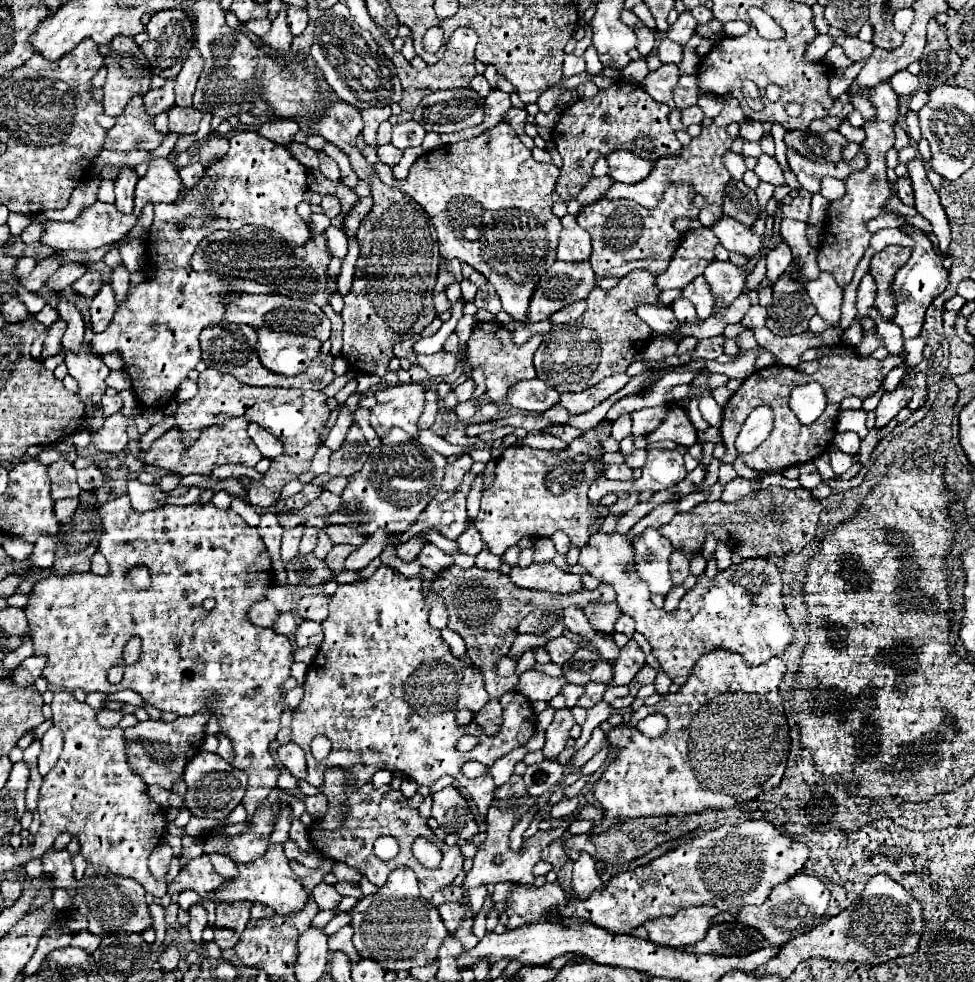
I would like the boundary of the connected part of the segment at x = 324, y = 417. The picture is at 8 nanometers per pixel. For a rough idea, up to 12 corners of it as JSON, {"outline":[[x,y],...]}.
{"outline":[[208,368],[178,404],[188,436],[246,416],[284,452],[250,504],[268,508],[310,470],[328,422],[324,392],[248,386]]}

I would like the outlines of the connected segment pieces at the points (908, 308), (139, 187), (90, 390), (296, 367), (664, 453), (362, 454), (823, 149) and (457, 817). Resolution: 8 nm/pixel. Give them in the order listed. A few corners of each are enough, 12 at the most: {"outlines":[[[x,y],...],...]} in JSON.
{"outlines":[[[908,222],[912,256],[898,268],[892,322],[920,334],[924,312],[948,284],[928,236]],[[154,158],[136,184],[134,214],[148,202],[176,202],[180,176]],[[84,342],[66,354],[68,374],[80,398],[98,406],[110,368]],[[256,332],[258,358],[276,374],[304,372],[320,352],[306,334]],[[650,450],[632,492],[668,490],[686,468],[676,450]],[[352,424],[340,450],[330,456],[330,476],[360,472],[370,450]],[[786,132],[788,148],[810,162],[842,160],[848,140],[840,132]],[[454,786],[432,794],[432,816],[468,840],[478,824]]]}

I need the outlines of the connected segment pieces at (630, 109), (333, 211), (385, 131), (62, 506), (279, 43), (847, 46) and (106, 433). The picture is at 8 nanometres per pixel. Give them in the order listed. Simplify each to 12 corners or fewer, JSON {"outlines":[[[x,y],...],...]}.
{"outlines":[[[622,80],[564,108],[552,142],[564,202],[626,148],[678,154],[670,108]],[[326,194],[320,206],[328,218],[340,214],[340,200]],[[380,124],[377,145],[391,143],[392,125]],[[78,498],[54,503],[59,523],[68,521],[76,511]],[[288,2],[272,22],[270,34],[262,36],[264,44],[288,52],[292,34],[286,22]],[[840,36],[840,44],[854,62],[868,58],[874,50],[872,42],[858,36]],[[120,412],[104,418],[92,444],[116,454],[128,444],[128,420]]]}

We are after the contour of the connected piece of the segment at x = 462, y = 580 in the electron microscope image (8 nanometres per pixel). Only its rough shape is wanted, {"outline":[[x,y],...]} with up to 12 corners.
{"outline":[[448,566],[430,582],[490,698],[496,664],[538,606],[612,602],[614,590],[546,594],[498,570]]}

